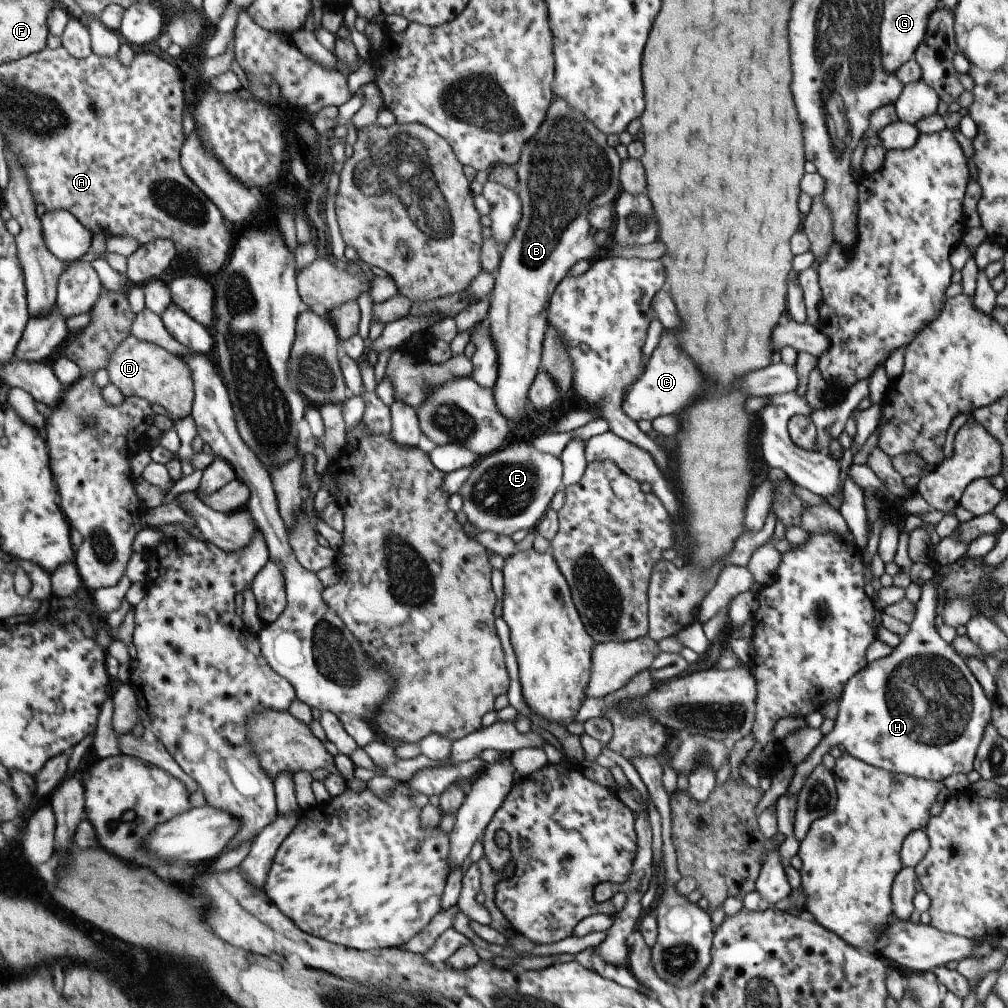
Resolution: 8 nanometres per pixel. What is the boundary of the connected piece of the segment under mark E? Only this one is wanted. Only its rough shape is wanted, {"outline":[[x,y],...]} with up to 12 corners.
{"outline":[[517,442],[455,494],[478,532],[533,531],[563,488],[559,457]]}

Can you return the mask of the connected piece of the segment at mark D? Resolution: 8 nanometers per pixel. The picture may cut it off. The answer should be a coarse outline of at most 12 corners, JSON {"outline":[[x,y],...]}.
{"outline":[[130,335],[107,354],[109,384],[190,414],[191,374],[179,356]]}

